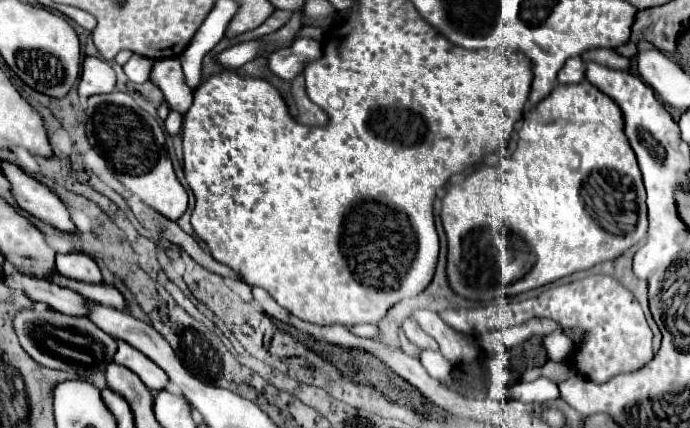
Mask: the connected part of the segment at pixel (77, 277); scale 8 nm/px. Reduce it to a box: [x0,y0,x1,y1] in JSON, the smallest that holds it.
[56,253,102,283]

